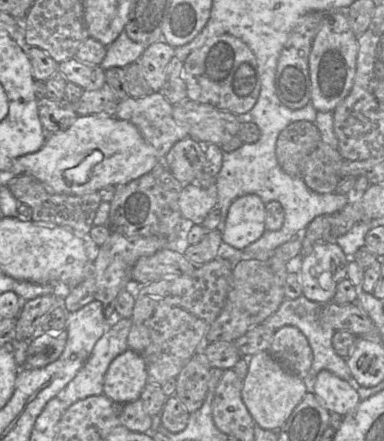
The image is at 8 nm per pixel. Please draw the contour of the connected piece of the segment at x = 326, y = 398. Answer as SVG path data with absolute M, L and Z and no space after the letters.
M321 370L310 383L310 390L330 413L347 415L360 403L357 391L345 380Z

